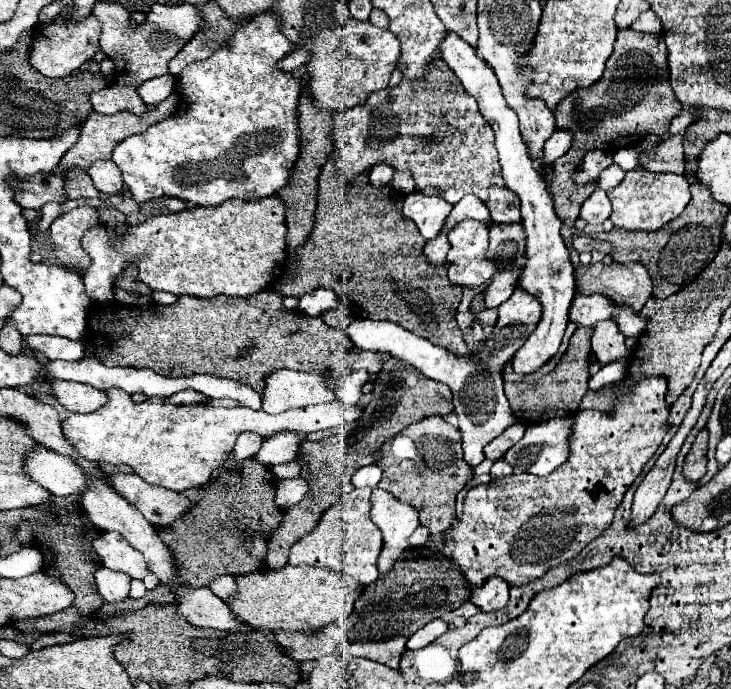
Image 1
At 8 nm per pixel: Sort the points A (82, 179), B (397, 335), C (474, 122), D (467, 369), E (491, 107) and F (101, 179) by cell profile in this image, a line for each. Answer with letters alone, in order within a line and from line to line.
A
B D
C
E
F

